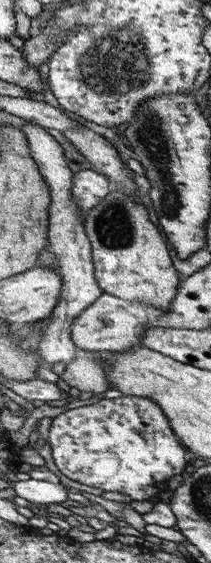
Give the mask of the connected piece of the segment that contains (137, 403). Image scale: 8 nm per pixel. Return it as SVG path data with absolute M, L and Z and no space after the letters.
M122 394L118 398L103 398L91 405L67 409L52 418L48 433L51 460L63 476L101 492L127 494L133 501L157 502L160 492L157 485L167 480L174 484L187 463L187 452L175 439L167 417L163 415L161 407L149 397L128 399Z

